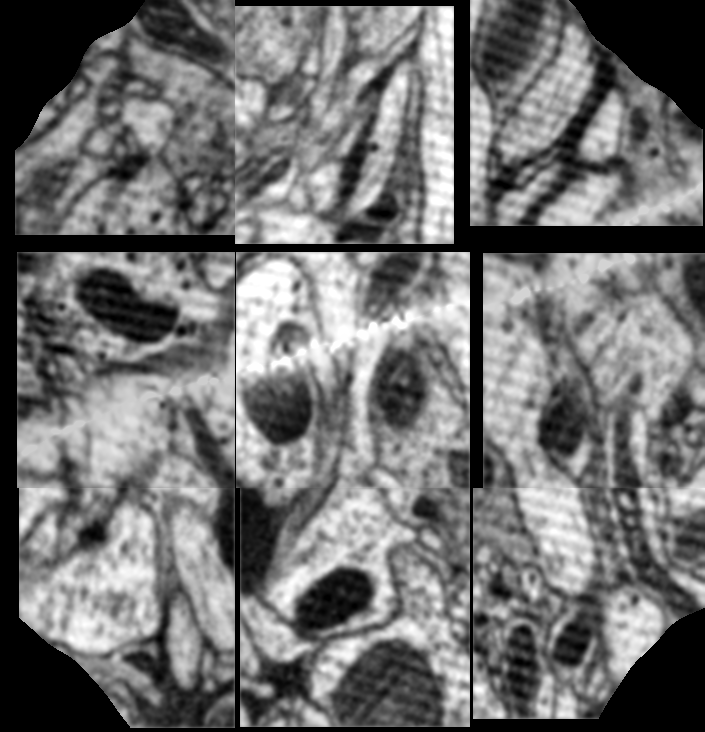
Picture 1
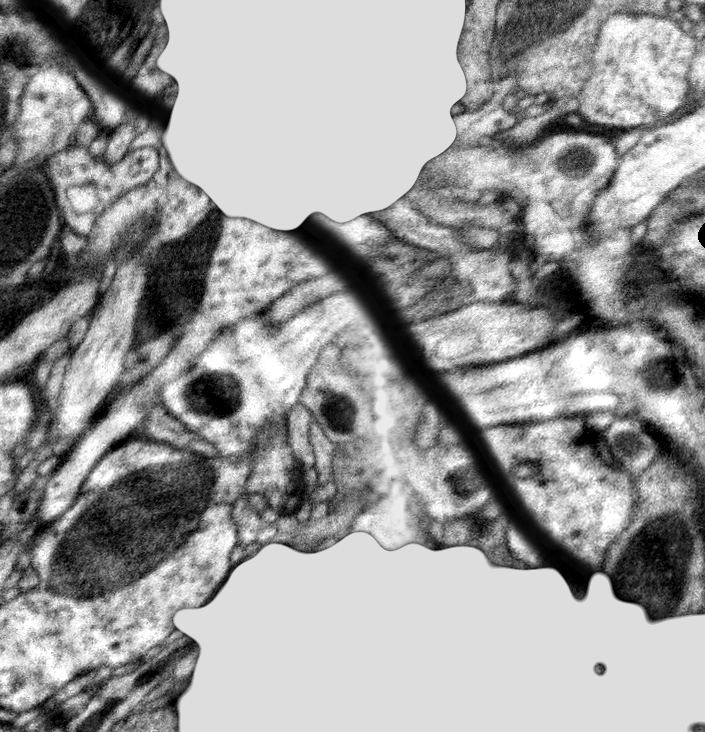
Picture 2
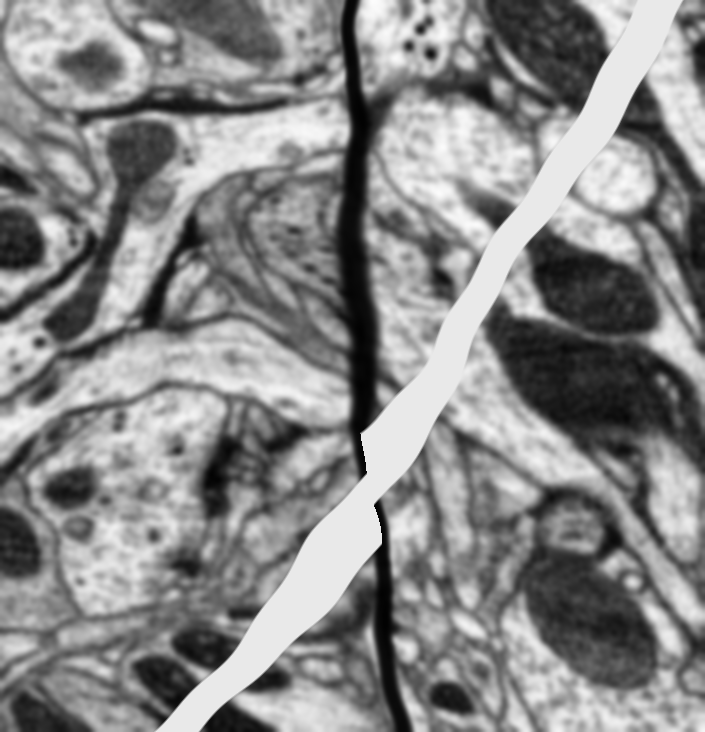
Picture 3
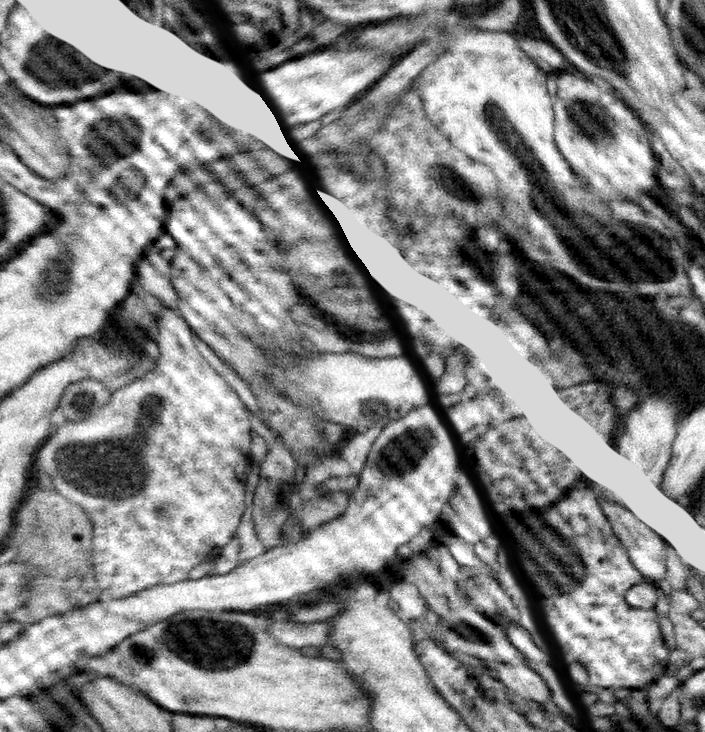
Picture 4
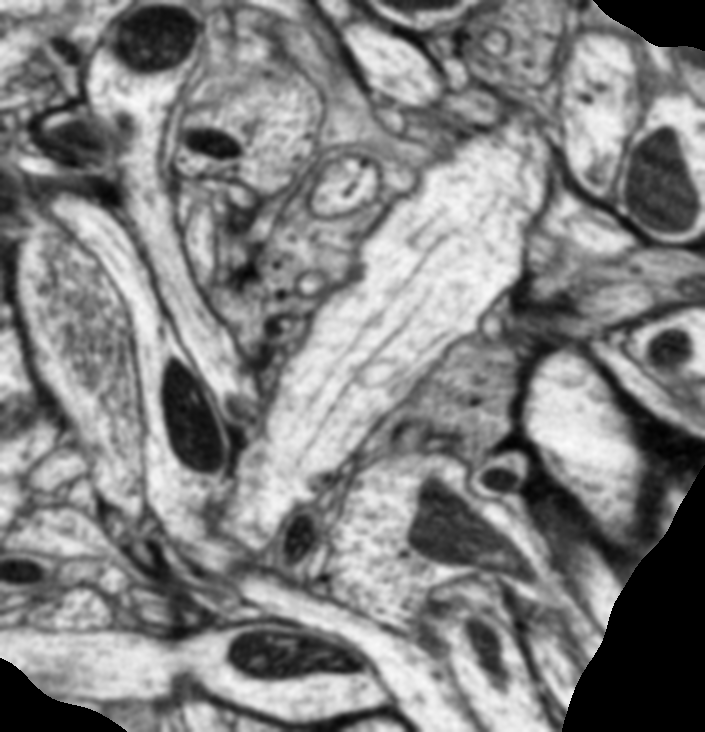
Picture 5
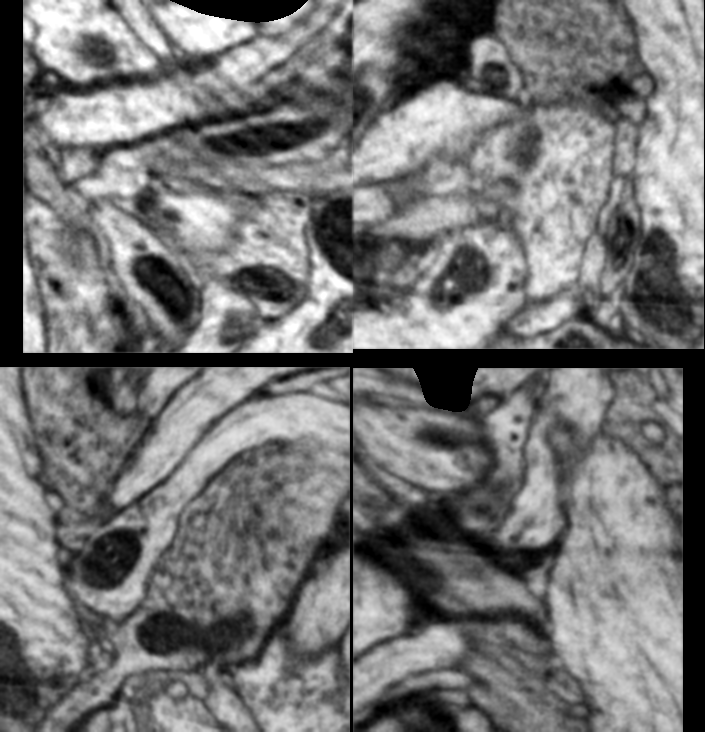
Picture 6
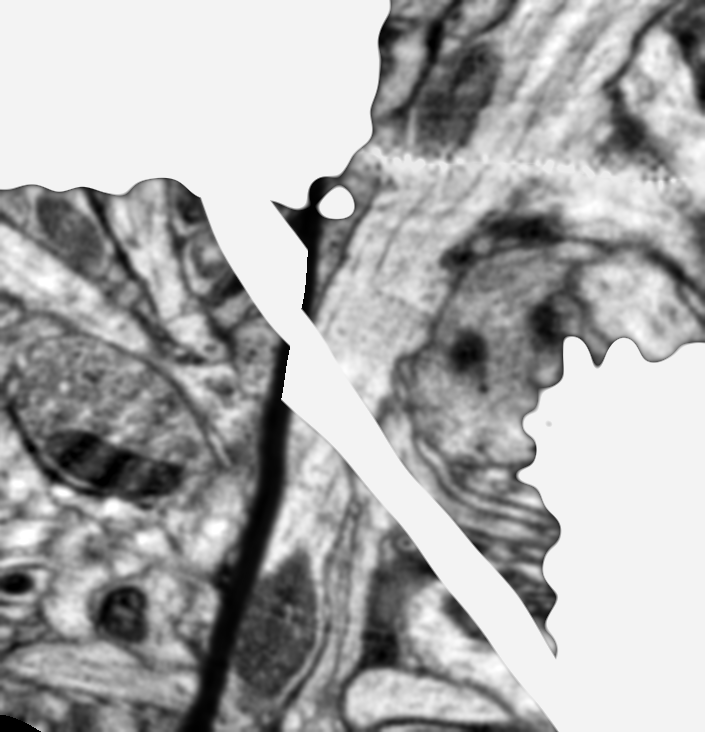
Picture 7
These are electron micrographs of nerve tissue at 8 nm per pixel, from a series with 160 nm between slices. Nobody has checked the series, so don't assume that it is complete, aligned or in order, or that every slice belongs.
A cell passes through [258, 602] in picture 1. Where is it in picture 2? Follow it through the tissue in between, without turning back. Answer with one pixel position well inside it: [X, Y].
[159, 426]

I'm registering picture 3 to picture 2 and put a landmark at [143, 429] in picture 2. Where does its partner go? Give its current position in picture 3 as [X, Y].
[582, 520]

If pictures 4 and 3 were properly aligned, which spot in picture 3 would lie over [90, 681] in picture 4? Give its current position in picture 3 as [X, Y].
[80, 691]

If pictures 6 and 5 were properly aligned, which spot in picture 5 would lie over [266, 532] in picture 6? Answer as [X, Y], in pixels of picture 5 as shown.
[47, 300]

